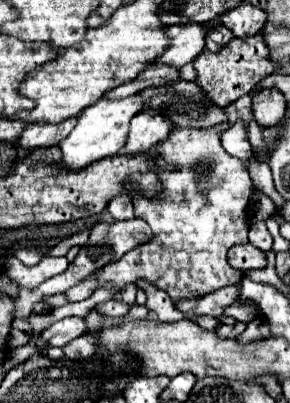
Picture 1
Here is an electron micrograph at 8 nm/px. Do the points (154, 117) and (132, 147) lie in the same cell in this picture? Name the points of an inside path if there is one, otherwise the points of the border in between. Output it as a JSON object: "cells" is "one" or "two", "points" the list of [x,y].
{"cells":"one","points":[[145,137]]}

